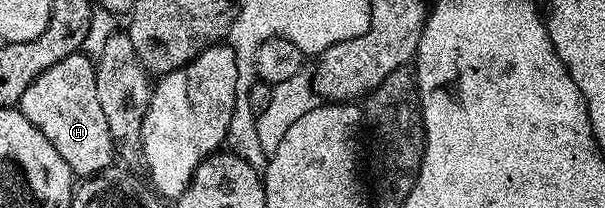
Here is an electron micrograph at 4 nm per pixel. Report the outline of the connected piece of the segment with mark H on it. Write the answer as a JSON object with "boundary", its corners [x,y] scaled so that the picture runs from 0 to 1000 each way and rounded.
{"boundary":[[[140,255],[104,274],[84,332],[64,351],[45,409],[45,447],[38,447],[31,524],[84,697],[91,697],[91,736],[111,774],[122,846],[152,851],[179,803],[188,798],[190,712],[183,620],[177,620],[177,563],[170,563],[170,524],[164,510],[164,466],[157,447],[155,288]]]}

